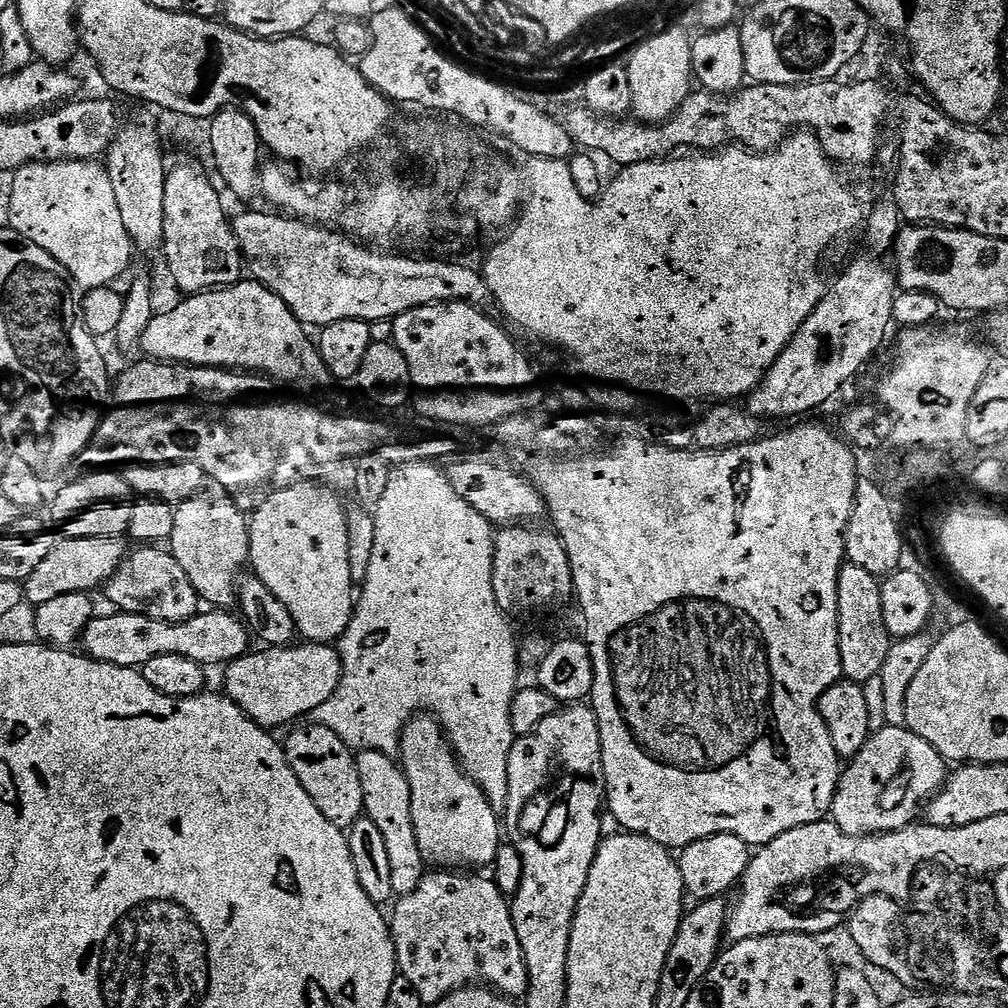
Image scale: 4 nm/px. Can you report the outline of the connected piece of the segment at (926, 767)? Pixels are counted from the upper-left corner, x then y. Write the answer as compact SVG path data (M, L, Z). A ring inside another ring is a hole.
M880 726L869 736L866 746L858 755L847 761L846 767L841 771L838 790L834 794L834 802L830 819L841 830L851 836L874 836L881 832L897 832L913 823L916 816L921 815L922 809L928 801L933 800L944 788L950 775L949 761L945 760L926 738L918 738L907 728L889 728Z

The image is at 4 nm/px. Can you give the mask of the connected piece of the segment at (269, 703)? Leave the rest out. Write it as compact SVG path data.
M296 642L286 648L265 647L260 651L264 652L249 651L247 656L233 660L223 669L223 691L228 699L260 727L277 730L283 724L295 725L311 717L312 712L338 690L342 662L332 644Z

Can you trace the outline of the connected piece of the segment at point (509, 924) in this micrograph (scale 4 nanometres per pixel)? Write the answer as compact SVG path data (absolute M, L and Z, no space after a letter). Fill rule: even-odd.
M432 870L424 875L418 890L414 890L414 894L399 897L395 904L396 909L390 912L390 927L396 951L396 967L399 975L404 976L406 982L410 982L410 986L414 986L414 990L418 990L418 998L426 1006L434 1006L450 993L469 986L487 986L509 998L520 998L527 993L528 971L526 970L526 958L522 954L522 942L518 942L518 930L514 930L514 918L512 917L509 897L500 891L495 879L488 877L487 880L484 874L461 874L456 870Z

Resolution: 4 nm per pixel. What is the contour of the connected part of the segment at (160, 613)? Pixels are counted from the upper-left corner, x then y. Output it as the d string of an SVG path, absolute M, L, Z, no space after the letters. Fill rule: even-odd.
M140 546L136 549L137 552L129 551L125 555L116 573L104 586L113 609L171 624L186 622L197 616L202 608L200 595L194 590L194 582L186 578L186 570L182 570L172 557L171 551L160 546Z

